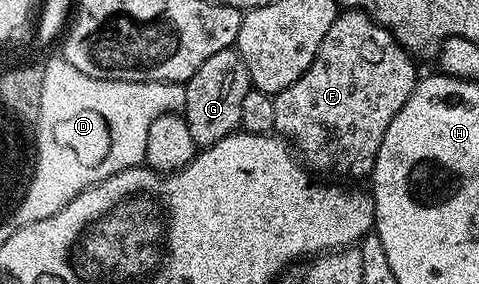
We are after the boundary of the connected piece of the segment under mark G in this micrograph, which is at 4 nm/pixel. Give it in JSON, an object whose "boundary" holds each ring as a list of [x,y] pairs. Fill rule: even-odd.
{"boundary":[[[233,48],[214,53],[207,61],[198,65],[198,73],[184,84],[184,120],[188,123],[190,137],[194,137],[197,148],[213,147],[222,137],[232,134],[240,127],[242,101],[246,93],[253,90],[250,73],[239,52]]]}

